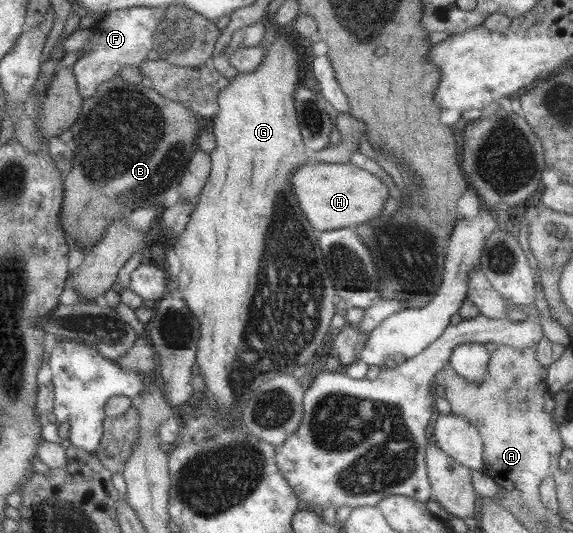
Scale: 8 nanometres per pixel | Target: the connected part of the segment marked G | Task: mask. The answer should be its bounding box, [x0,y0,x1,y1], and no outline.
[173,29,335,437]

